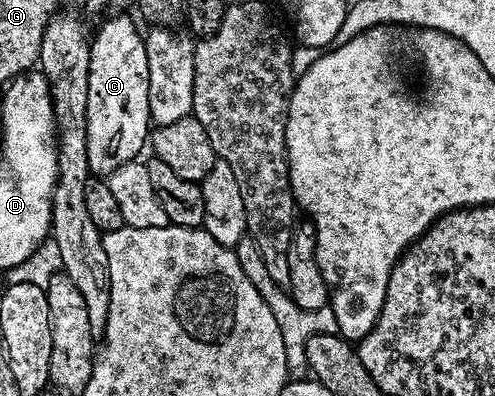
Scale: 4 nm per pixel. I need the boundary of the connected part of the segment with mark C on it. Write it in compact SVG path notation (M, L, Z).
M111 18L103 22L90 39L89 60L89 168L92 175L106 176L121 168L121 164L136 161L149 142L149 127L152 125L149 112L149 64L145 56L145 38L127 18Z

